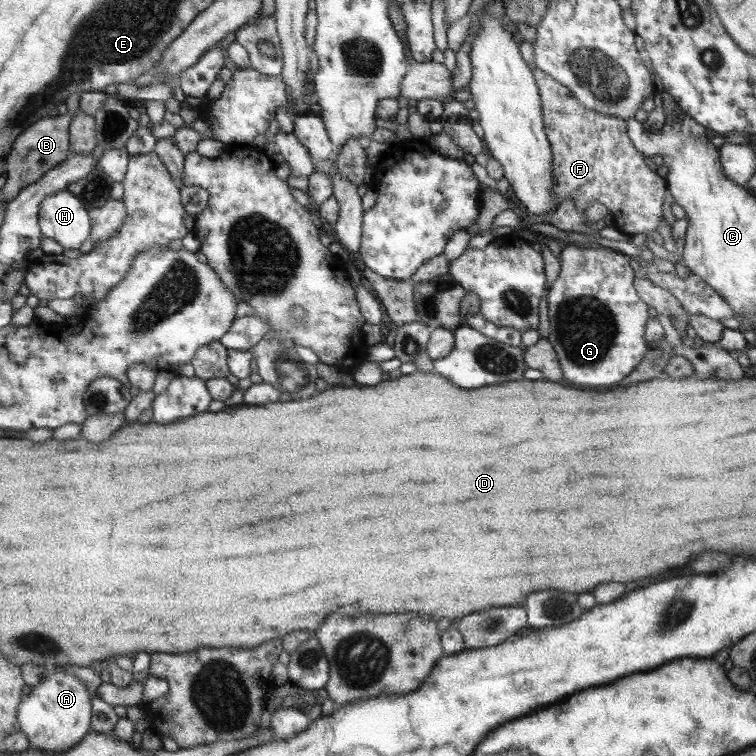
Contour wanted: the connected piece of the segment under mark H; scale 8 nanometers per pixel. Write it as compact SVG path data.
M68 190L47 196L38 214L43 234L63 248L78 250L92 236L88 209Z

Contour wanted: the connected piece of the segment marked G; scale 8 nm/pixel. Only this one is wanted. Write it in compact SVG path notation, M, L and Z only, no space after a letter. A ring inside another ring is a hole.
M559 238L561 245L560 258L561 258L561 271L554 280L552 287L550 288L550 294L548 294L548 314L550 322L550 334L547 337L548 342L552 344L554 350L558 352L558 360L560 360L560 366L562 366L563 375L568 382L574 382L574 384L582 384L582 386L594 386L594 388L608 388L612 384L618 384L622 378L628 377L630 373L638 368L645 357L647 356L648 344L644 340L644 330L646 330L646 320L648 320L648 306L641 299L641 296L636 294L634 288L634 270L630 268L626 256L618 254L618 252L612 252L612 249L608 248L593 248L593 247L579 247L574 243L563 242Z

